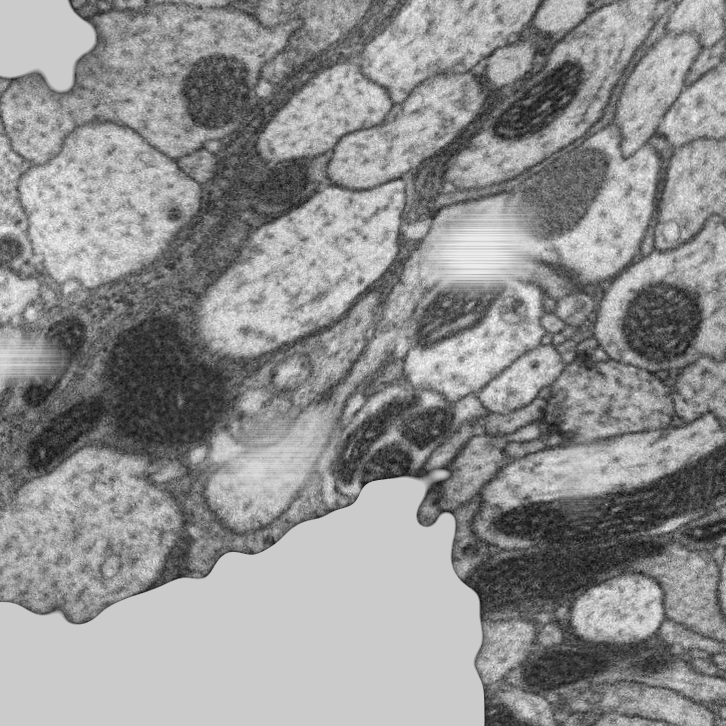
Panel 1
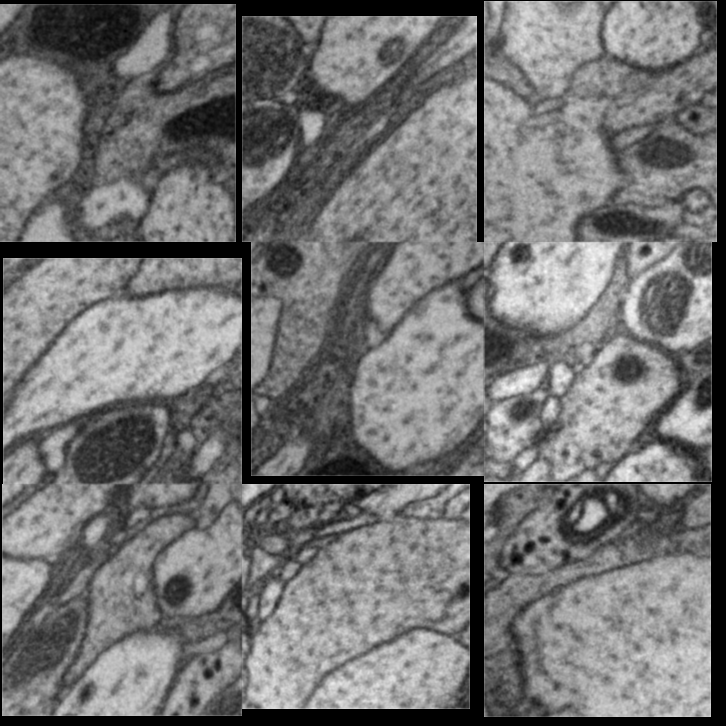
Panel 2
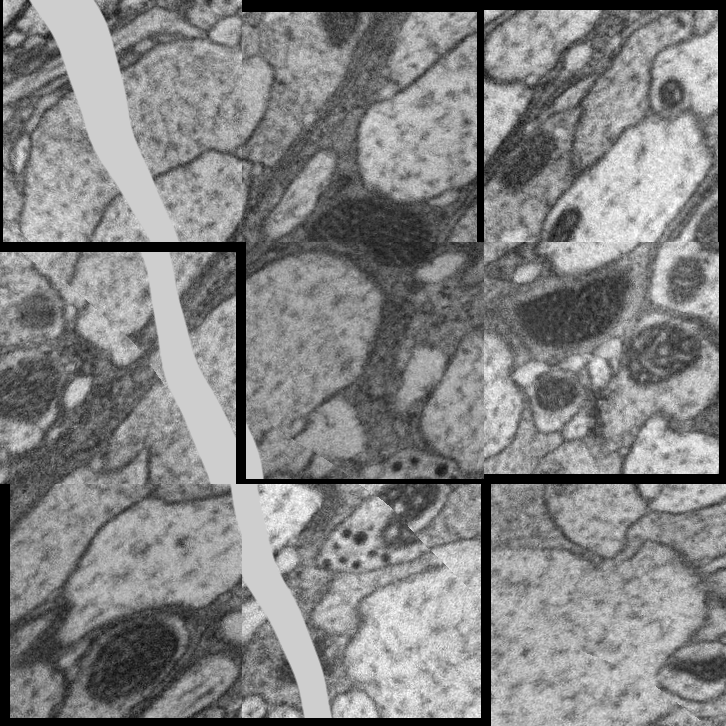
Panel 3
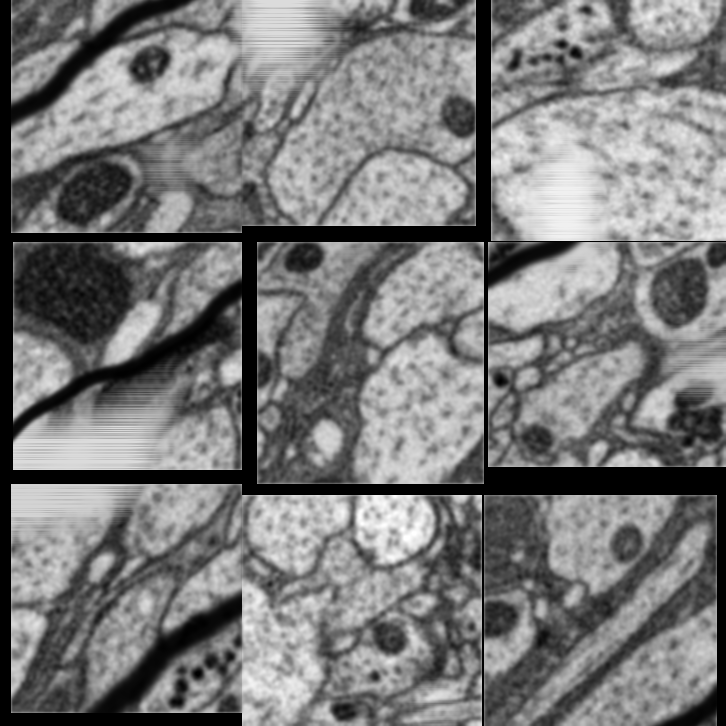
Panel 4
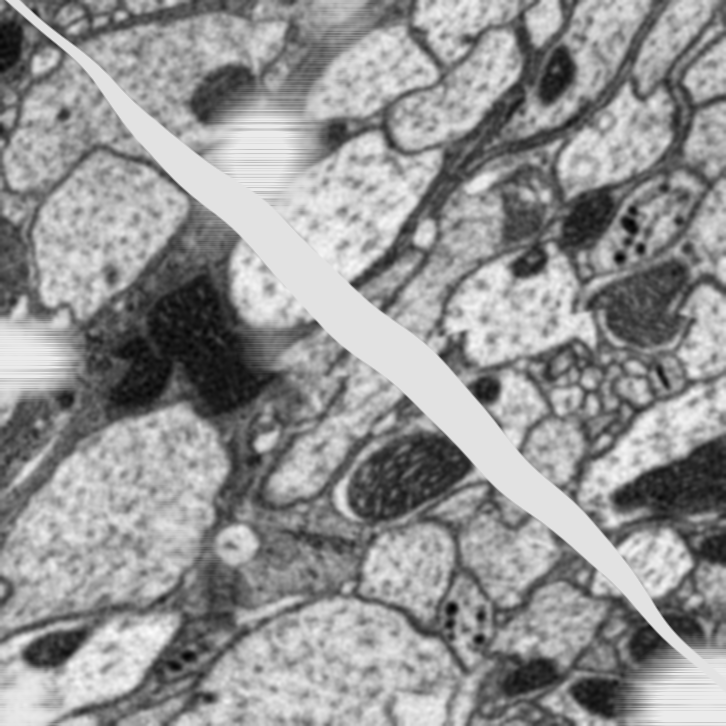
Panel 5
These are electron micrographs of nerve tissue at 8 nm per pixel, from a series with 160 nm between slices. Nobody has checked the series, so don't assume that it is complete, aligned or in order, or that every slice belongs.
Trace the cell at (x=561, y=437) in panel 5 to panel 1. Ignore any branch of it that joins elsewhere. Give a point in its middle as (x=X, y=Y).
(x=458, y=484)

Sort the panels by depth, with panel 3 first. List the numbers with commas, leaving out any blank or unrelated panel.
3, 2, 4, 5, 1

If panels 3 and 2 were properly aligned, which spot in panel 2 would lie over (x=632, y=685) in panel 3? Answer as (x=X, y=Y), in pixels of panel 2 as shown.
(x=578, y=216)

